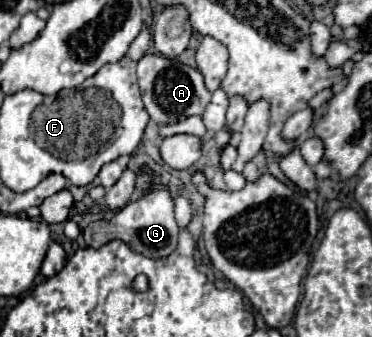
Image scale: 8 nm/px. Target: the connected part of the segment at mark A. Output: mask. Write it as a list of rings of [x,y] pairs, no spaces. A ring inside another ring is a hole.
[[[144,54],[138,60],[138,84],[150,120],[156,124],[176,124],[180,120],[186,120],[188,116],[202,114],[212,96],[206,90],[202,74],[196,68],[190,68],[162,54]]]

